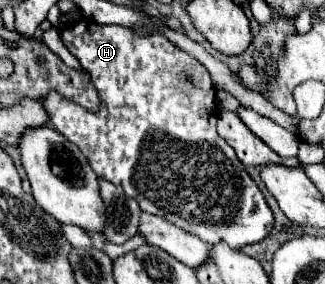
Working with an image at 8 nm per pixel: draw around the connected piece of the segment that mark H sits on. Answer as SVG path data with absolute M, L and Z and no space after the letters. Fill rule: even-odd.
M81 18L77 22L71 22L71 26L63 28L61 30L61 40L63 44L69 48L69 52L73 56L79 58L81 66L87 70L87 74L91 76L91 82L93 86L97 88L97 94L99 94L99 100L101 100L101 106L97 112L89 112L85 108L81 108L79 104L71 102L71 100L65 100L63 96L59 94L49 94L45 100L43 100L43 106L47 108L49 112L49 120L51 124L55 126L57 132L61 132L69 142L77 144L85 154L87 154L87 160L91 162L91 168L101 176L101 178L107 178L109 182L113 184L121 184L125 194L129 198L135 198L137 204L141 206L143 212L149 212L149 214L155 214L155 216L161 216L169 222L173 222L175 226L181 226L183 230L199 236L203 242L209 242L209 244L217 244L217 242L225 242L229 244L231 248L243 248L247 244L255 244L255 242L261 242L263 238L269 236L271 228L273 228L273 212L269 208L269 204L265 202L265 196L261 194L261 190L257 188L257 184L253 182L253 178L247 174L245 166L241 164L241 160L235 156L233 148L217 134L215 130L215 124L217 124L217 100L215 100L215 86L209 78L209 72L203 64L199 64L193 56L189 56L187 52L179 50L177 46L173 46L167 38L163 38L161 34L149 34L149 36L137 36L133 34L131 28L123 28L123 26L97 26L97 22L91 22L87 18Z

